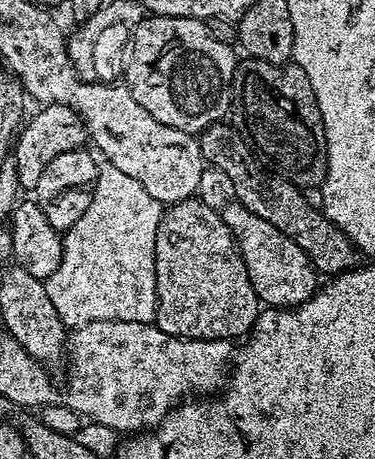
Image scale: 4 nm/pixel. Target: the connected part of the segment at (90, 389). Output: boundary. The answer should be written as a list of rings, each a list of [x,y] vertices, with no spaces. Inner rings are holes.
[[[91,321],[74,327],[68,337],[69,381],[65,384],[63,403],[86,421],[112,428],[118,434],[152,430],[173,411],[178,401],[188,397],[185,396],[188,392],[213,394],[226,383],[227,369],[231,364],[229,348],[231,344],[227,340],[184,340],[163,334],[153,322]]]

